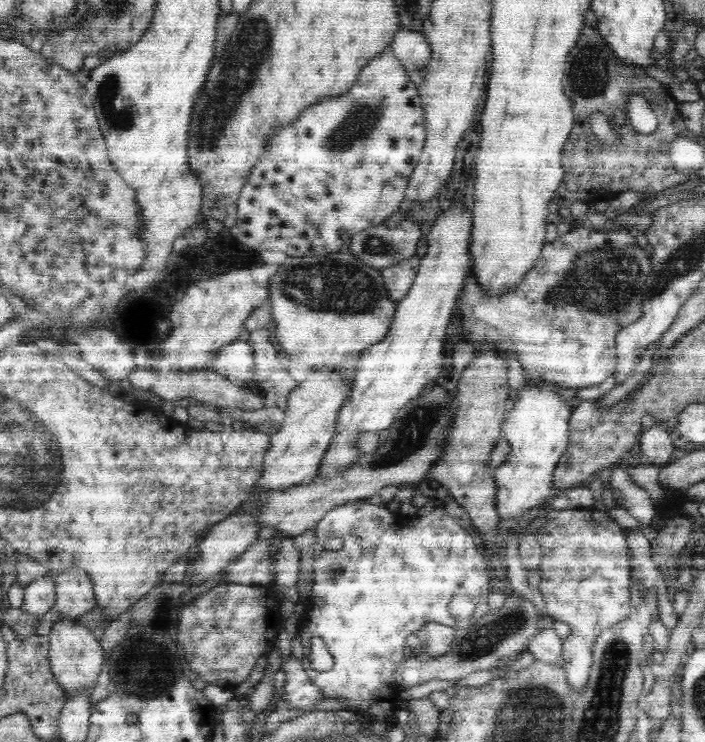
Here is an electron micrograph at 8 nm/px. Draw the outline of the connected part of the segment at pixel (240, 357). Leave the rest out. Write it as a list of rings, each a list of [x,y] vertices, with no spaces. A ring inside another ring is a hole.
[[[238,339],[216,352],[213,369],[236,386],[246,386],[255,378],[255,362],[247,341]]]

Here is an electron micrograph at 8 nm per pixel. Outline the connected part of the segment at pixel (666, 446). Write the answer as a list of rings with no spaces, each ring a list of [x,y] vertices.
[[[655,424],[643,430],[638,442],[642,453],[652,464],[662,464],[673,454],[674,444],[670,431],[664,430],[661,424]]]

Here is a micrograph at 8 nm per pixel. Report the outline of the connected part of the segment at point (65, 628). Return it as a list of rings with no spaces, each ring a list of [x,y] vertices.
[[[60,618],[58,622],[54,622],[48,638],[50,639],[48,658],[51,671],[56,682],[65,690],[65,694],[70,696],[86,688],[93,689],[98,684],[98,676],[104,666],[104,649],[92,632],[78,625],[78,619]]]

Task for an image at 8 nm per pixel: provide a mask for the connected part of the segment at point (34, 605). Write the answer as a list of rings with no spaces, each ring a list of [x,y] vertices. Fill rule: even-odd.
[[[55,572],[48,573],[25,587],[23,604],[20,608],[39,617],[42,617],[45,612],[48,612],[54,606],[56,600],[54,575]]]

